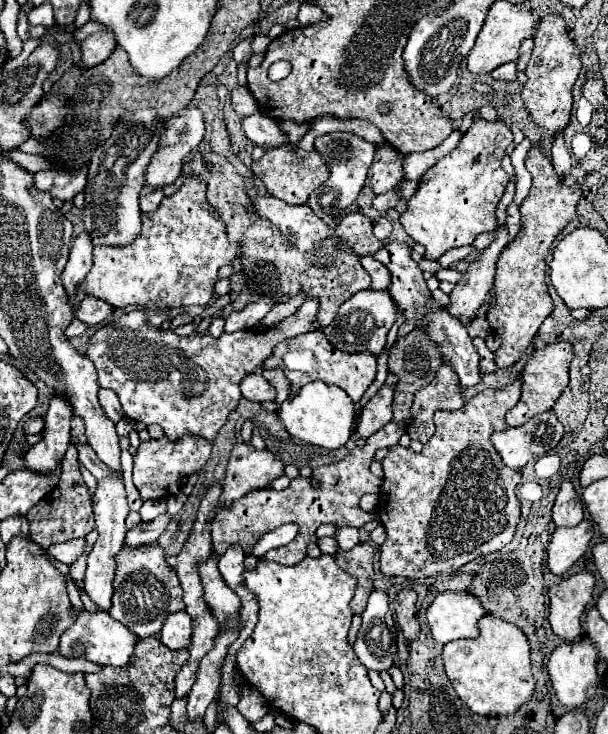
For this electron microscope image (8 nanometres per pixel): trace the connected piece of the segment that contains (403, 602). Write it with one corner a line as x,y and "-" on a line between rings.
400,590
394,598
394,612
398,624
406,636
406,640
414,640
420,632
420,624
416,620
416,592
414,590

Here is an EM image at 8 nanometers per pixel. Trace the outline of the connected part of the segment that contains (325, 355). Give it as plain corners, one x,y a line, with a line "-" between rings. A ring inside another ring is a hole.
314,330
308,334
300,334
296,338
288,338
276,346
272,356
262,364
262,368
272,368
280,366
286,374
286,378
292,382
294,388
302,388
308,382
322,380
326,384
342,388
352,402
360,402
362,394
366,388
374,382
376,378
376,356
368,352
358,352
358,354
348,354
336,350
322,334
322,330

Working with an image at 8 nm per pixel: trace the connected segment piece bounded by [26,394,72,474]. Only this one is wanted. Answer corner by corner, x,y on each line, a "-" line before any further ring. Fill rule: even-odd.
54,394
44,418
46,426
42,432
42,440
26,454
26,466
30,470
44,474
58,466
70,446
70,418
72,406
64,402
62,394

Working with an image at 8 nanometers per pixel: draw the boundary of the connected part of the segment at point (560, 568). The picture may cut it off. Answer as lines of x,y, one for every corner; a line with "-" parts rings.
582,520
574,528
556,528
548,544
548,568
554,574
564,574
580,556
584,556
592,534
590,520

